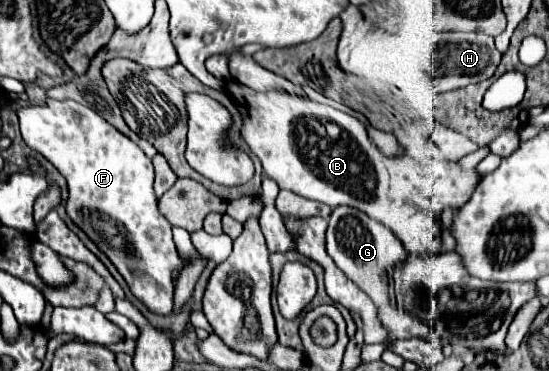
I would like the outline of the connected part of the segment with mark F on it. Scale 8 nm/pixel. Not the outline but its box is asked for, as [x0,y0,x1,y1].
[18,100,182,314]

